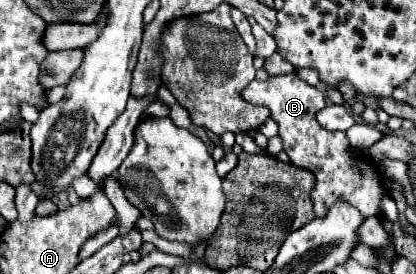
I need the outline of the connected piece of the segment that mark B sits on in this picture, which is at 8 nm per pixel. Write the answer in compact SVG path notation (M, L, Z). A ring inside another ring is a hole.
M295 72L285 76L273 76L267 82L253 80L245 90L243 98L251 104L261 104L271 110L271 118L279 124L279 136L283 138L283 150L289 154L291 164L299 168L307 168L315 174L317 184L311 192L315 214L323 216L329 206L337 198L345 198L349 204L353 204L365 218L367 216L381 216L383 226L391 234L391 224L381 212L381 174L375 164L371 164L369 158L363 158L357 166L351 164L351 148L345 132L329 132L323 126L317 124L315 114L327 106L327 100L323 92L315 86L309 86L303 82Z

